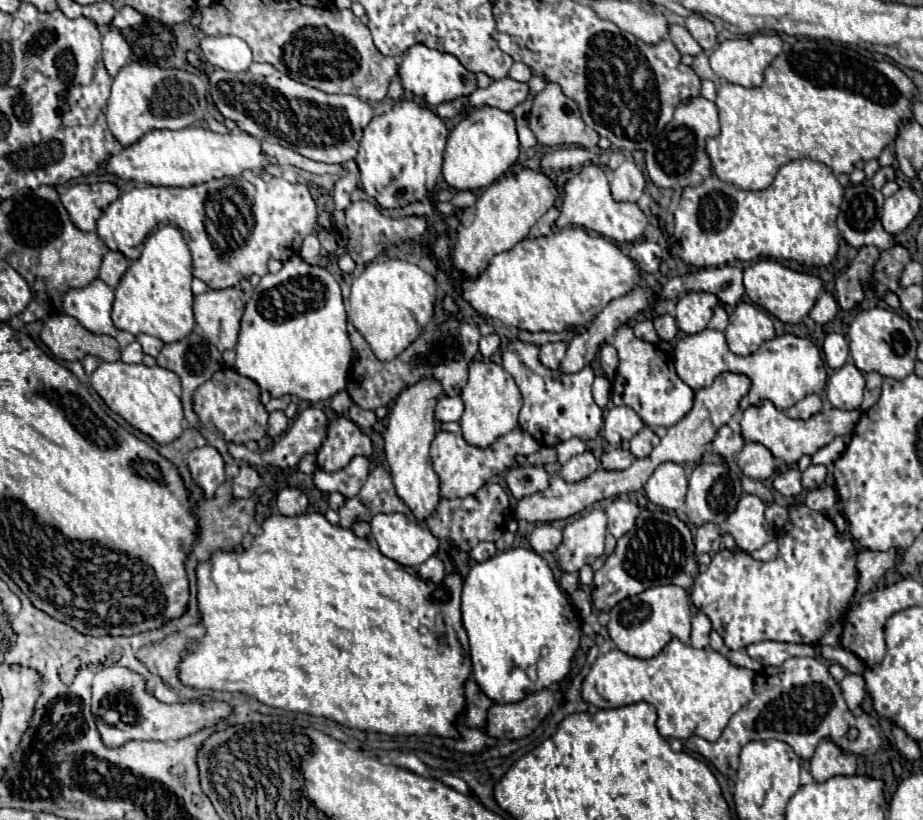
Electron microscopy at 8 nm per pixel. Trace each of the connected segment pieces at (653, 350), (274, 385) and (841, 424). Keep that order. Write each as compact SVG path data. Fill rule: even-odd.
M620 325L616 329L614 347L620 357L610 393L614 405L632 407L650 427L672 427L692 409L694 391L676 375L676 369L672 369L672 357L664 353L658 345L636 339L628 325Z
M300 257L286 261L276 275L264 275L246 303L235 350L236 371L244 377L252 377L272 397L296 395L298 399L318 403L344 391L348 365L352 363L352 345L348 341L346 311L338 281L324 267L312 267Z
M762 401L760 405L750 405L748 409L742 411L740 419L740 429L742 437L746 441L756 441L762 443L772 451L774 457L786 461L788 465L794 465L802 455L814 455L818 449L826 447L834 437L838 435L848 435L852 433L856 421L860 419L860 411L842 411L842 409L828 409L812 415L810 419L790 419L784 411L778 411L772 401Z

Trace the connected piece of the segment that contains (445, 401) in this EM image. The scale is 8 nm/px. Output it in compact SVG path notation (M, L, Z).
M440 397L434 409L434 415L438 421L460 421L464 413L464 403L460 401L460 397Z

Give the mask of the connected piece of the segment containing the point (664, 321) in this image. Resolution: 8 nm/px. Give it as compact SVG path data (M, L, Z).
M668 313L662 315L662 317L656 317L654 319L654 327L656 327L656 333L658 333L658 337L662 341L672 341L674 335L676 335L676 331L678 331L674 317L668 315Z

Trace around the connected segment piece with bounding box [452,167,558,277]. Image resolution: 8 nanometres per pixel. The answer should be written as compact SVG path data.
M524 167L522 171L518 171L514 175L500 177L488 189L484 189L484 193L476 199L476 203L472 207L464 209L460 227L458 227L458 237L456 237L456 243L452 249L454 267L460 273L464 273L466 277L478 275L480 271L486 269L488 261L494 255L504 253L504 251L512 249L518 241L522 241L528 235L530 227L550 207L554 207L556 199L558 199L556 183L542 171Z

